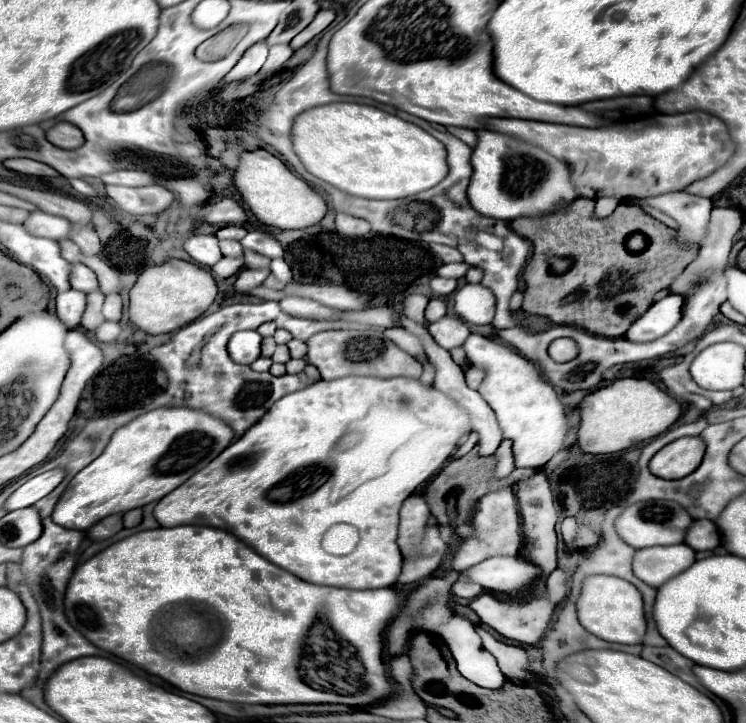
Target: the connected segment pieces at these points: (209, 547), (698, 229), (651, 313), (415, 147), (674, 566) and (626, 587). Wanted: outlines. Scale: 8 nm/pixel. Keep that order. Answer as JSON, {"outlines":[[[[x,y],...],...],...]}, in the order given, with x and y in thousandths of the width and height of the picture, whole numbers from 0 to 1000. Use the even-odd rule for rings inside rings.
{"outlines":[[[[241,726],[241,729],[231,729],[231,732],[220,732],[220,729],[212,729],[212,732],[201,732],[201,734],[188,734],[188,737],[180,737],[164,748],[155,748],[150,751],[147,757],[142,757],[139,762],[129,765],[123,773],[113,776],[110,781],[105,781],[99,787],[99,795],[91,806],[91,815],[88,815],[88,826],[86,826],[86,842],[88,842],[88,853],[91,859],[97,862],[97,867],[102,867],[102,873],[107,873],[121,889],[126,889],[129,895],[139,898],[139,900],[147,900],[153,903],[155,909],[166,911],[166,914],[174,914],[180,920],[188,920],[193,923],[198,931],[204,934],[212,934],[217,936],[220,942],[231,945],[233,950],[239,950],[241,956],[247,959],[257,959],[257,961],[271,961],[271,964],[284,964],[284,967],[295,967],[295,970],[308,970],[308,972],[351,972],[351,975],[386,975],[386,972],[472,972],[472,967],[488,967],[488,972],[499,972],[499,967],[509,967],[509,950],[504,950],[504,956],[483,956],[483,961],[450,961],[450,956],[426,956],[416,947],[410,947],[405,942],[405,936],[399,936],[399,914],[402,914],[402,906],[405,906],[405,889],[418,867],[418,862],[424,856],[442,856],[442,867],[445,873],[456,881],[456,884],[466,884],[466,889],[477,889],[477,895],[483,895],[483,889],[488,889],[488,884],[493,884],[493,889],[512,889],[512,873],[517,870],[517,864],[523,862],[523,856],[534,848],[536,842],[536,826],[528,815],[493,815],[493,817],[472,817],[472,815],[456,815],[456,812],[432,812],[432,809],[418,809],[418,806],[410,806],[405,801],[399,801],[397,795],[370,784],[367,779],[359,779],[351,768],[346,768],[343,762],[338,762],[338,757],[332,757],[327,748],[316,746],[311,737],[303,737],[298,732],[287,732],[287,729],[268,729],[268,726]],[[241,831],[273,831],[279,837],[284,837],[287,842],[292,842],[308,862],[308,876],[306,876],[306,884],[290,895],[287,900],[282,900],[273,911],[265,911],[265,914],[233,914],[233,911],[225,911],[220,906],[214,906],[209,898],[204,898],[204,889],[201,889],[201,856],[206,853],[206,848],[220,840],[220,837],[228,837],[228,834],[241,834]]],[[[909,264],[909,267],[885,270],[885,272],[871,272],[871,275],[863,275],[861,281],[882,286],[893,297],[898,297],[909,308],[906,331],[914,333],[917,339],[936,342],[946,328],[949,300],[954,292],[952,275],[933,272],[920,264]]],[[[895,408],[879,416],[861,438],[847,447],[847,452],[839,458],[839,466],[845,472],[871,472],[893,463],[912,444],[914,422],[917,414],[909,408]]],[[[472,140],[418,148],[391,173],[394,212],[421,245],[491,275],[536,275],[587,256],[601,242],[598,206],[568,178],[507,148]]],[[[912,751],[895,757],[855,759],[847,784],[855,801],[869,806],[871,812],[885,812],[890,804],[922,787],[930,776],[933,776],[930,762],[920,751]]],[[[791,795],[783,801],[777,815],[777,828],[772,834],[772,848],[777,856],[777,864],[783,864],[786,873],[794,878],[820,887],[820,889],[839,889],[853,892],[861,889],[866,876],[866,859],[863,859],[863,834],[858,817],[847,812],[847,806],[831,801],[831,798],[815,798],[815,795]]]]}

